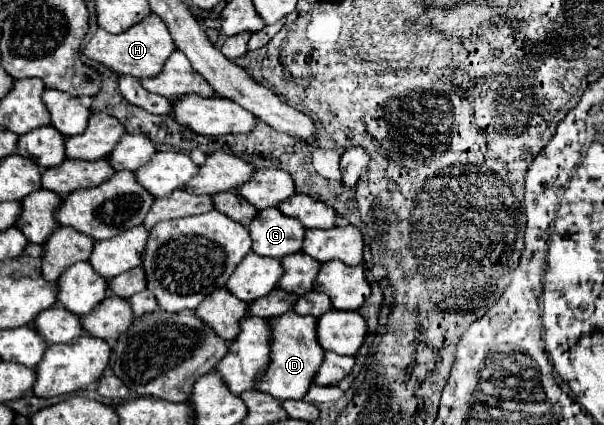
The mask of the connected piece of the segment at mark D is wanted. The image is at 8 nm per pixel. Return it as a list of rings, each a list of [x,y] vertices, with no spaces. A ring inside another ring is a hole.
[[[296,312],[282,314],[280,318],[272,318],[272,354],[270,366],[266,374],[258,382],[258,390],[272,394],[278,400],[302,400],[310,386],[314,384],[316,372],[324,360],[324,348],[318,344],[316,336],[316,318],[300,316]]]

